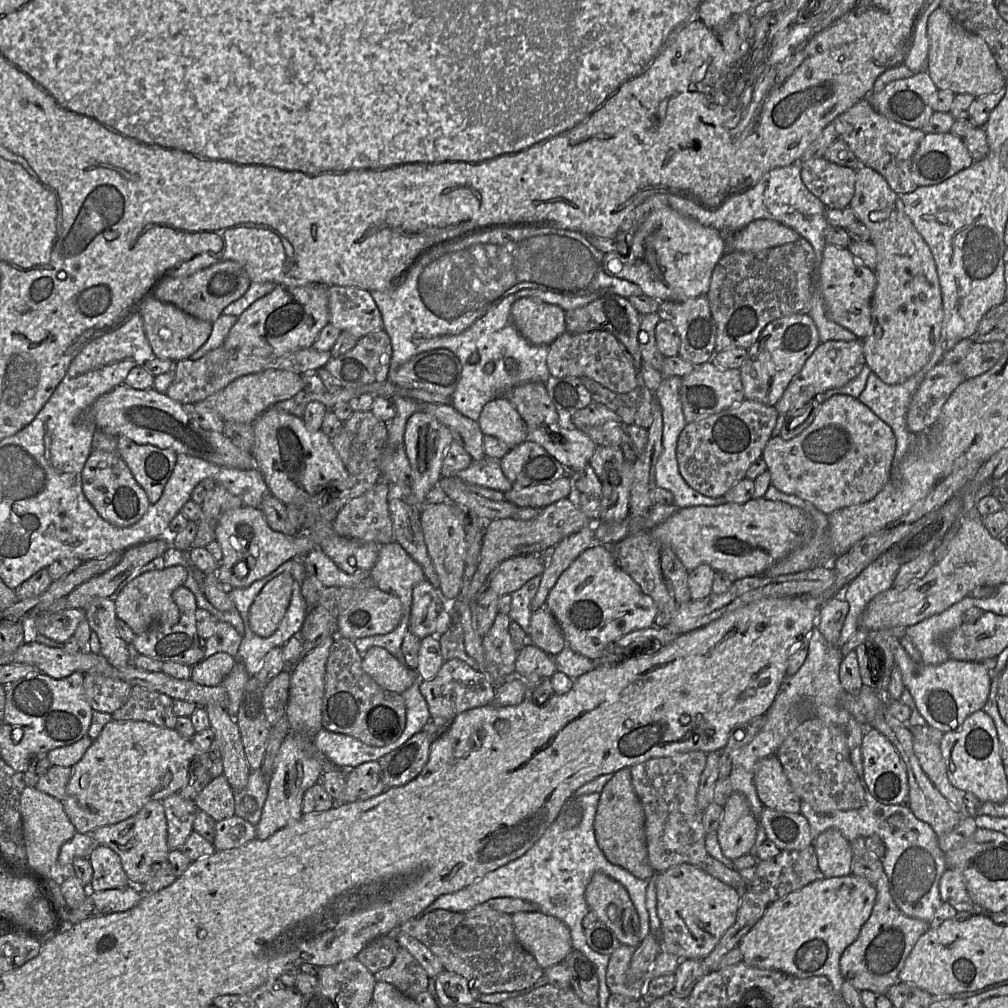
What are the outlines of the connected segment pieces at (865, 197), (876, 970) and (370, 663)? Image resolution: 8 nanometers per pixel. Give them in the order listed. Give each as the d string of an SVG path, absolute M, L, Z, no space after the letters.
M861 166L856 170L855 191L849 207L856 214L857 220L869 230L869 241L877 251L871 325L868 336L863 339L865 364L884 383L900 384L927 364L940 338L943 303L935 261L928 245L905 213L900 195L895 193L885 178L874 169Z
M857 838L850 842L852 850L851 874L869 881L876 889L875 903L868 920L860 929L856 940L842 953L839 960L840 972L858 991L868 990L886 994L887 989L900 982L898 975L909 953L921 935L930 927L929 923L902 913L895 905L880 859L868 851L866 839Z
M371 647L362 656L363 670L381 687L402 694L419 677L416 670L398 661L382 647Z

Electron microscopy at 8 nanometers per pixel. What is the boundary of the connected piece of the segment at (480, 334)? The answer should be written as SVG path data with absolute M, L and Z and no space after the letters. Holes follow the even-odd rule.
M544 226L495 227L486 231L474 230L460 238L440 243L425 251L411 266L402 281L395 288L388 291L369 291L381 312L384 330L389 335L392 344L392 360L388 371L388 380L393 382L393 377L398 369L416 355L433 349L448 349L459 358L462 365L461 378L452 395L450 404L462 415L474 421L477 421L480 418L486 403L504 396L511 388L526 382L546 383L550 376L546 363L548 346L534 345L530 343L516 329L511 318L511 307L517 300L524 297L532 297L549 304L557 305L564 311L569 311L585 306L605 294L617 294L627 299L630 296L639 296L643 294L643 290L637 284L611 276L605 271L603 266L604 253L597 250L591 243L589 243L585 238L585 234L586 233L581 233L579 231ZM508 358L513 358L518 362L519 369L517 374L510 374L505 369L505 360ZM488 364L491 364L493 367L492 371L489 373L485 372L485 367Z

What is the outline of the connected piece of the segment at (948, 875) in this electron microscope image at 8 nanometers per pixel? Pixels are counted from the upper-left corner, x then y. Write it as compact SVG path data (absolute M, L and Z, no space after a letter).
M947 869L939 883L942 902L948 903L959 912L968 912L976 906L971 900L963 876L956 870Z

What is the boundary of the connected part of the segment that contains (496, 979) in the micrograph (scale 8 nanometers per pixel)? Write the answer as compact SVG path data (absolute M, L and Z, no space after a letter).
M437 909L420 919L411 918L405 921L398 929L399 932L406 933L427 946L439 958L445 970L463 976L469 982L468 986L476 989L482 995L522 990L545 976L545 970L539 966L534 956L527 952L517 941L512 914L486 912L468 918L464 912Z

